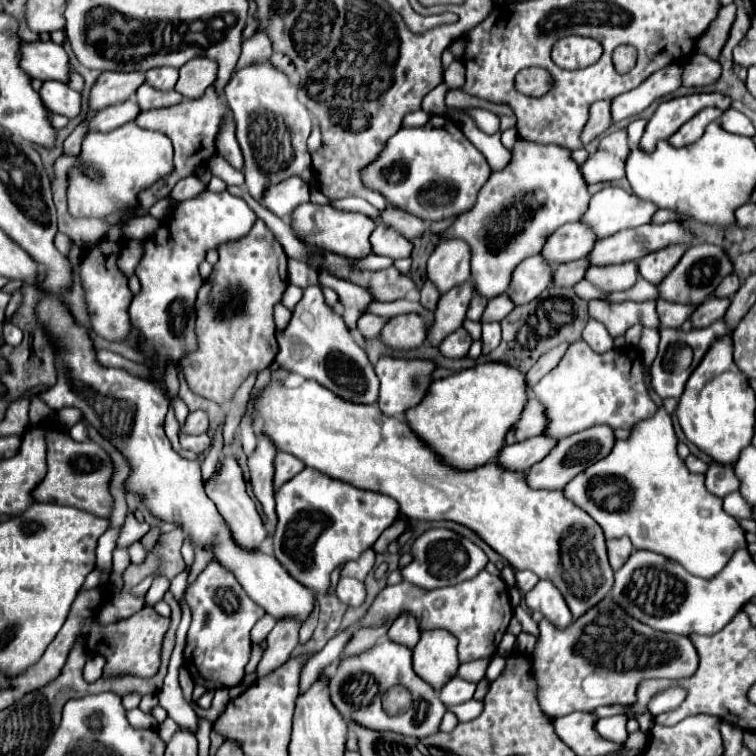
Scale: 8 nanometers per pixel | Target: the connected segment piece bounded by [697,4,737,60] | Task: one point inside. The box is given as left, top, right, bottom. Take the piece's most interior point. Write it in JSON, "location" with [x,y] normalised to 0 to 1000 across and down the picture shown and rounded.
{"location":[940,58]}

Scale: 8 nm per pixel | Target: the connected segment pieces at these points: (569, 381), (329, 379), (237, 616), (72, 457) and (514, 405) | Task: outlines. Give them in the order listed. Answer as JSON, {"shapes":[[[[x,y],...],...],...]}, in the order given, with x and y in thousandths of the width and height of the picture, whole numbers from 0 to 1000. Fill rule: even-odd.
{"shapes":[[[[763,450],[753,458],[737,487],[731,487],[708,508],[705,519],[710,529],[721,534],[726,550],[726,566],[721,571],[739,579],[790,561],[837,566],[843,558],[856,556],[869,545],[869,534],[861,529],[853,508],[853,481],[843,460],[821,460],[790,468],[776,452]]],[[[403,381],[401,394],[393,399],[388,418],[372,439],[366,439],[369,468],[364,479],[382,492],[411,500],[435,513],[446,524],[470,534],[496,534],[501,521],[501,503],[493,492],[483,463],[470,452],[454,421],[433,405],[425,381]]],[[[279,741],[276,749],[255,770],[247,783],[247,796],[255,810],[255,823],[242,862],[247,886],[255,897],[261,892],[263,902],[269,897],[269,905],[279,910],[313,907],[321,899],[321,886],[332,870],[329,836],[337,823],[351,812],[351,807],[327,788],[308,757],[303,757],[287,741]]],[[[89,569],[65,571],[62,590],[62,630],[44,651],[49,664],[75,664],[86,669],[102,669],[104,675],[126,683],[147,683],[149,656],[144,651],[144,640],[152,619],[144,601],[128,585],[99,585]]],[[[642,479],[594,500],[575,503],[560,532],[538,542],[536,556],[589,611],[623,622],[660,603],[668,574],[687,558],[702,524],[702,511],[689,489],[665,479]]]]}

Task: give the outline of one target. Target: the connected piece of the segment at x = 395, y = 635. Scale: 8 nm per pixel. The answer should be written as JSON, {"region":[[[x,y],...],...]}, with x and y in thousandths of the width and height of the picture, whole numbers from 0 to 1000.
{"region":[[[530,812],[515,831],[512,841],[525,849],[525,852],[533,852],[538,857],[549,857],[549,852],[554,849],[554,841],[557,841],[557,833],[552,831],[552,820],[546,820],[546,815],[541,812]]]}

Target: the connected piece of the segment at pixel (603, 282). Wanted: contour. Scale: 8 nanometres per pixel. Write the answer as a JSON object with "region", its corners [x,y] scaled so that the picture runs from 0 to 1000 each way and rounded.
{"region":[[[843,347],[829,349],[808,349],[808,352],[782,352],[776,360],[776,370],[790,376],[790,381],[800,381],[800,386],[832,384],[840,378],[845,365]]]}

